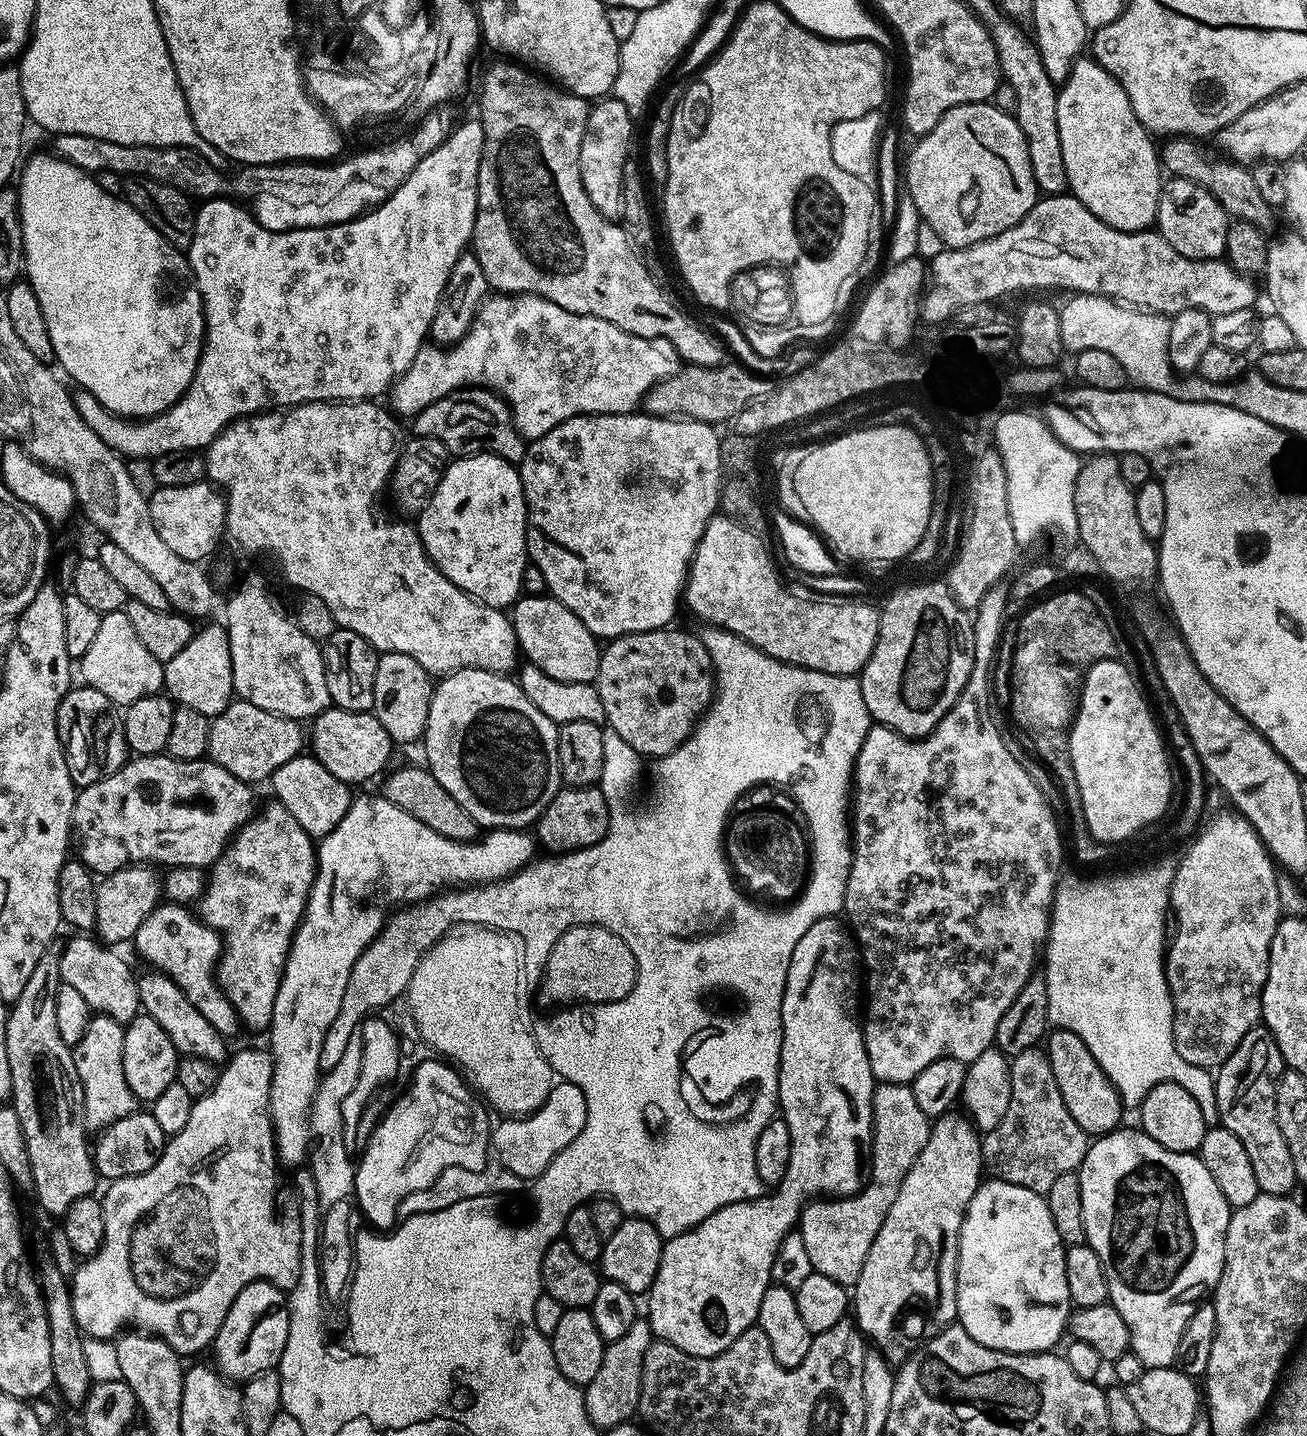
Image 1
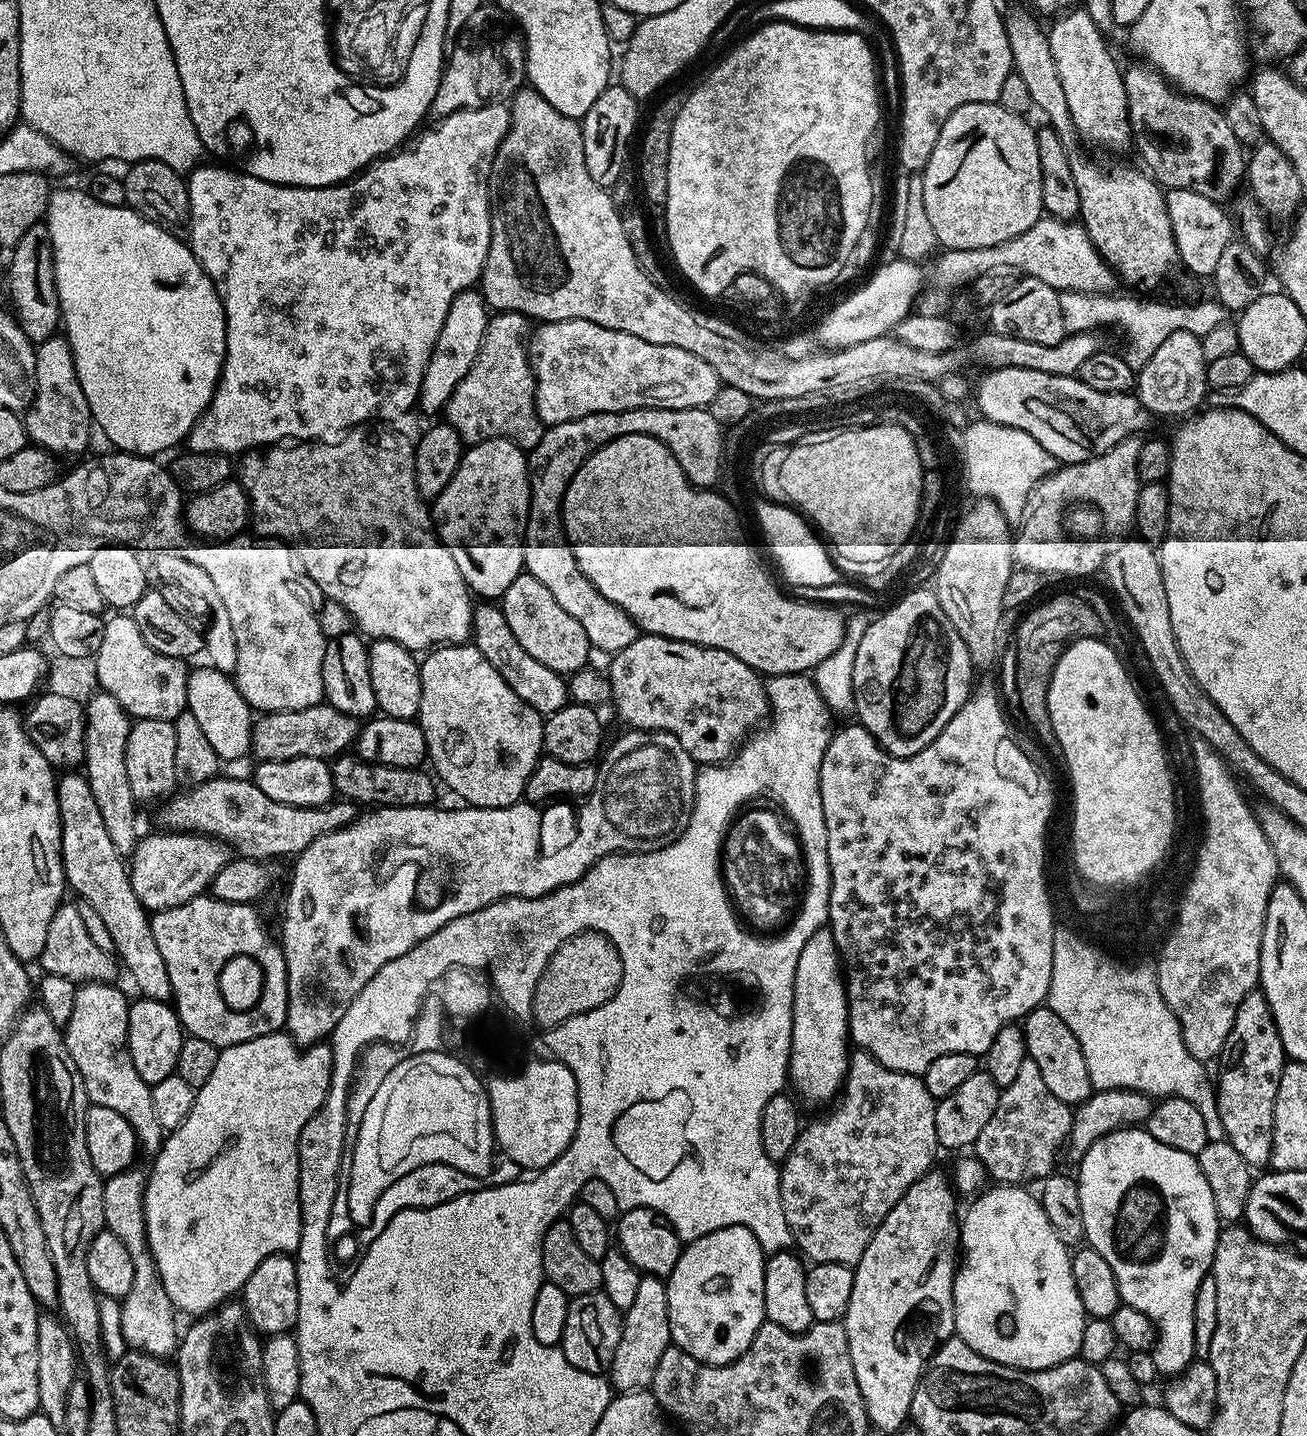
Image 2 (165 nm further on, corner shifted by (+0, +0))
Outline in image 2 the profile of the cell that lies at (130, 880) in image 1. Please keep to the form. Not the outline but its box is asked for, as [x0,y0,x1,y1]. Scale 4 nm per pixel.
[128,830,230,912]

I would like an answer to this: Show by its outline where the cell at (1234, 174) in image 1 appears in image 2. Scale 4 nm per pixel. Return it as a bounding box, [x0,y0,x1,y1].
[1123,62,1246,202]

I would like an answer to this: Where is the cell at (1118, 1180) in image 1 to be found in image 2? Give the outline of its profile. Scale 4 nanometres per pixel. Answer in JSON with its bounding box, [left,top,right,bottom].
[1076,1126,1222,1378]

